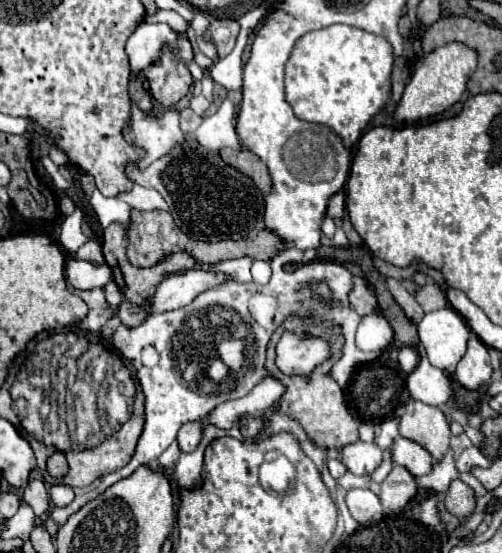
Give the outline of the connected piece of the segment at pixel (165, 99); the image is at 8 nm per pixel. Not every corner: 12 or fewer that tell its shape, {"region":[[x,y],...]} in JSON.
{"region":[[178,35],[180,55],[164,51],[142,73],[152,97],[166,107],[192,85],[186,63],[192,45]]}

